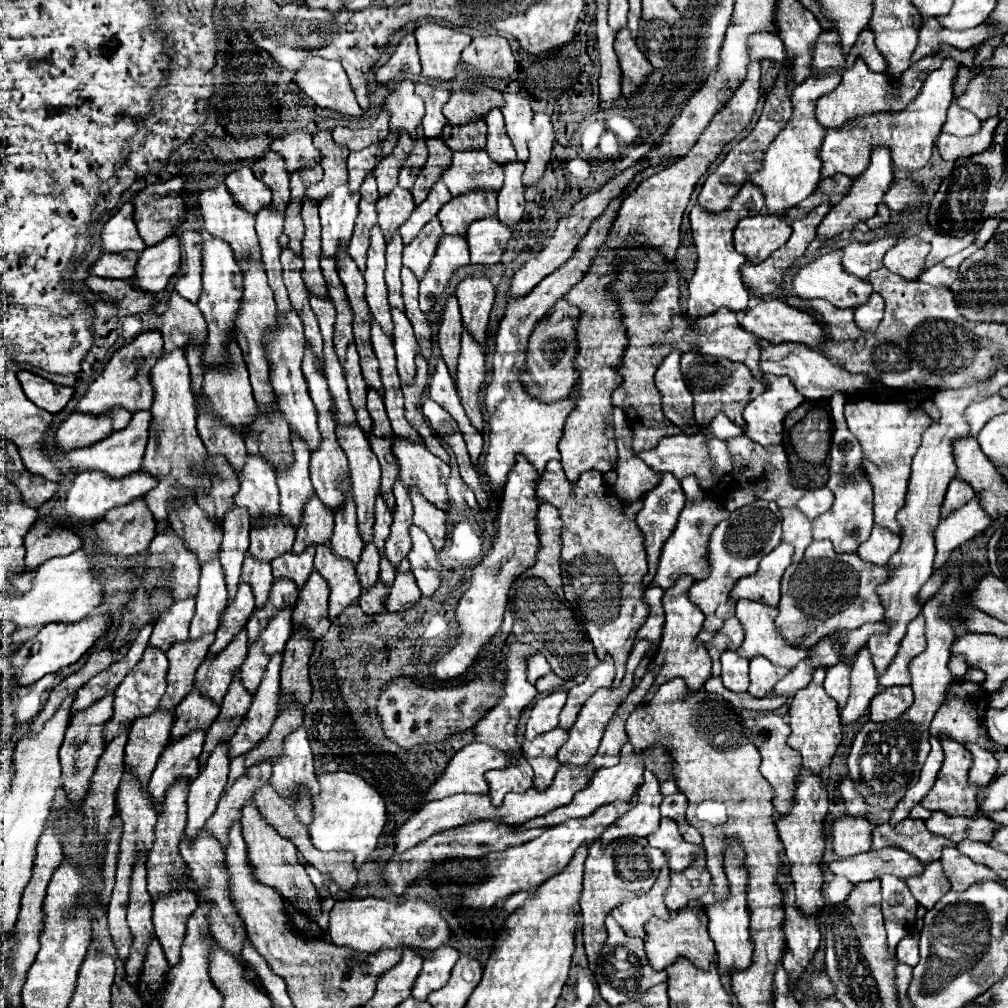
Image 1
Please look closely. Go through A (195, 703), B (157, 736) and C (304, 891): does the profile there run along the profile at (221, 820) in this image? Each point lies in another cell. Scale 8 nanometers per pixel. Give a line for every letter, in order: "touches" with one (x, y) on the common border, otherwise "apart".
A: apart
B: apart
C: touches (243, 807)

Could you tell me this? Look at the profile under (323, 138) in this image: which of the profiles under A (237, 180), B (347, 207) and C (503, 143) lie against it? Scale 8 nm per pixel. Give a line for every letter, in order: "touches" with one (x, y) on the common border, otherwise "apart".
A: apart
B: touches (331, 192)
C: apart

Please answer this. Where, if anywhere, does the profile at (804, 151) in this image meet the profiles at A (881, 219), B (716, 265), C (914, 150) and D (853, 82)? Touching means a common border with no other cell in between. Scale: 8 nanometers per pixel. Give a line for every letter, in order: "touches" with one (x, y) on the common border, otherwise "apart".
A: apart
B: touches (758, 189)
C: touches (819, 151)
D: touches (822, 96)

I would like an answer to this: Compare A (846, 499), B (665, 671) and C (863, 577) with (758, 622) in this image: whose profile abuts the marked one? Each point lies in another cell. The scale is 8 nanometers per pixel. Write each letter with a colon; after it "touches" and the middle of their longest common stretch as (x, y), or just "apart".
A: apart
B: apart
C: touches (780, 631)

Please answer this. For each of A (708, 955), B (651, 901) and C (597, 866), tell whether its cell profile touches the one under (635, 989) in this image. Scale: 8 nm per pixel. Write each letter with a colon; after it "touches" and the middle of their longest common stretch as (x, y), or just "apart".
A: touches (648, 959)
B: touches (622, 929)
C: touches (605, 941)

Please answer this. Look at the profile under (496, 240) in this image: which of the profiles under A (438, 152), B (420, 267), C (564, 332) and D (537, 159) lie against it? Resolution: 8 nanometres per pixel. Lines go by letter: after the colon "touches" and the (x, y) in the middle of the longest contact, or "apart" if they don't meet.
A: apart
B: apart
C: apart
D: apart

